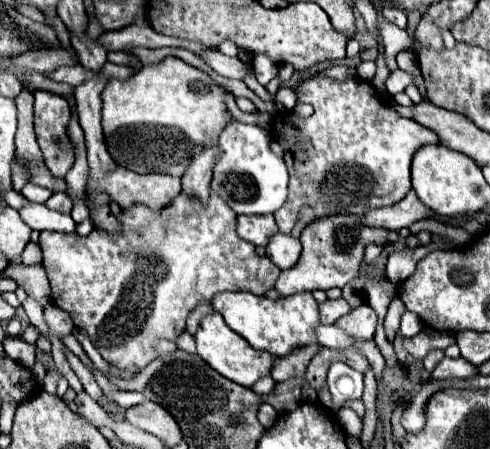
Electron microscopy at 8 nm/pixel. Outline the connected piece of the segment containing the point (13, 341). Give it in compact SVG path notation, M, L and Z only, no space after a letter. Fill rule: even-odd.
M6 337L2 341L2 345L4 345L4 351L10 359L14 359L14 361L22 363L24 367L32 369L34 359L36 359L36 347L34 345L28 345L26 341L22 341L18 337Z

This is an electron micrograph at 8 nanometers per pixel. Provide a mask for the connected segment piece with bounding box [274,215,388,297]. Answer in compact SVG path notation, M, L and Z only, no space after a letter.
M332 215L324 219L316 219L300 235L302 243L302 255L298 263L292 269L286 269L280 273L276 281L276 291L282 293L282 297L300 293L300 291L316 291L316 289L332 289L332 287L344 287L348 285L360 271L364 249L368 245L380 245L384 247L388 243L386 229L374 229L362 223L362 217L358 215Z

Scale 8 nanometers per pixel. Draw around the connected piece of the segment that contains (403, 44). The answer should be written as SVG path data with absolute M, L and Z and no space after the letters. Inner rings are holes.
M380 19L380 37L384 39L384 59L386 59L386 67L390 71L396 71L396 53L404 51L404 49L412 49L412 39L408 37L408 33L392 23L388 23L386 19Z

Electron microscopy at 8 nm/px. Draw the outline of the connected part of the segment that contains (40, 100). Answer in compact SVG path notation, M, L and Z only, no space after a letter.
M34 91L34 127L36 127L36 137L38 145L44 153L44 163L50 169L50 173L56 179L64 179L68 169L74 165L74 155L62 151L62 141L68 137L66 127L70 121L70 107L64 97L48 91Z

